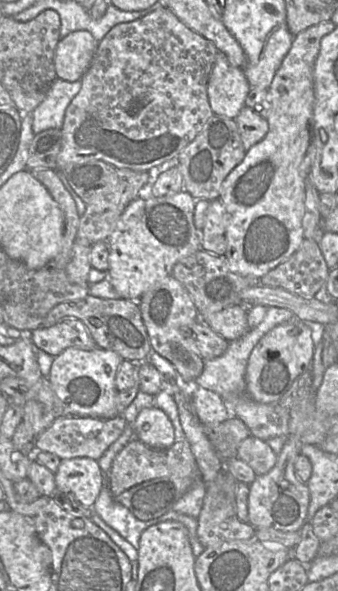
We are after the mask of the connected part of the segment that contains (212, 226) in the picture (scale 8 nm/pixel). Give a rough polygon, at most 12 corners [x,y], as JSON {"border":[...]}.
{"border":[[212,200],[200,231],[200,248],[215,255],[227,250],[228,214]]}

